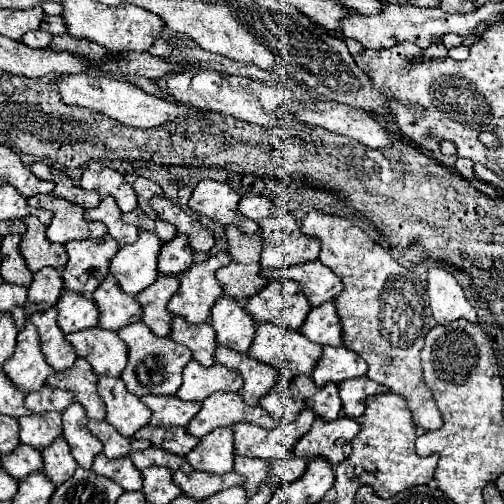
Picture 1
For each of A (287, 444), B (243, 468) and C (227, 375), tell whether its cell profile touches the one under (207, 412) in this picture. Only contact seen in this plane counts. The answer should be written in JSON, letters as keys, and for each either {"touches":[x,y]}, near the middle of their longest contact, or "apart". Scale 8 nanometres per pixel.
{"A":{"touches":[255,425]},"B":"apart","C":{"touches":[221,391]}}

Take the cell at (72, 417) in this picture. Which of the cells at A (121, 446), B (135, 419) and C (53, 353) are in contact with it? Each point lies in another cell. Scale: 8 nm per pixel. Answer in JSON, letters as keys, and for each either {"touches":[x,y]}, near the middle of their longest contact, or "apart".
{"A":{"touches":[95,436]},"B":"apart","C":"apart"}

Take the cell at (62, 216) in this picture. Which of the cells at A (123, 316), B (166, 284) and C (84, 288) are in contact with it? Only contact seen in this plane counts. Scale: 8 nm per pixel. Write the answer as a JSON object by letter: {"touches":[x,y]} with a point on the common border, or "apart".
{"A":"apart","B":"apart","C":{"touches":[86,239]}}

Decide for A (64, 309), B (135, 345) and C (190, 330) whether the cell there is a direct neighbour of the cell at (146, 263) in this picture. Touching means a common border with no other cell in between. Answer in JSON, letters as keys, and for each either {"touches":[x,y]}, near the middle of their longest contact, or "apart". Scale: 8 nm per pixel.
{"A":"apart","B":"apart","C":"apart"}

